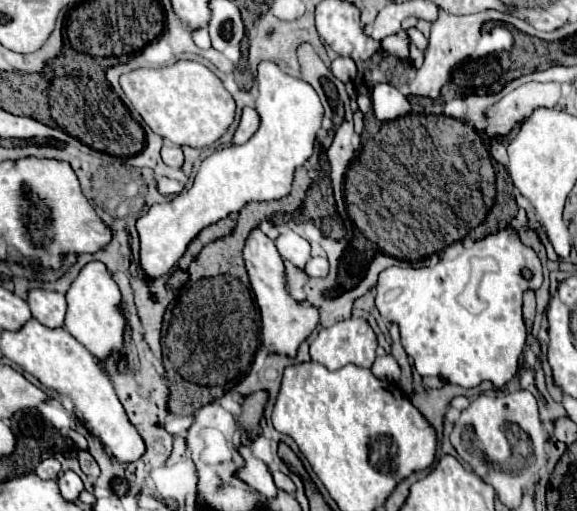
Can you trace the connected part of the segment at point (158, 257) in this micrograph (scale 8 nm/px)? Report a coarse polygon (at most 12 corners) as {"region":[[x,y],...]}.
{"region":[[257,66],[251,140],[201,162],[193,188],[137,220],[141,266],[167,274],[205,226],[291,192],[323,106]]}

